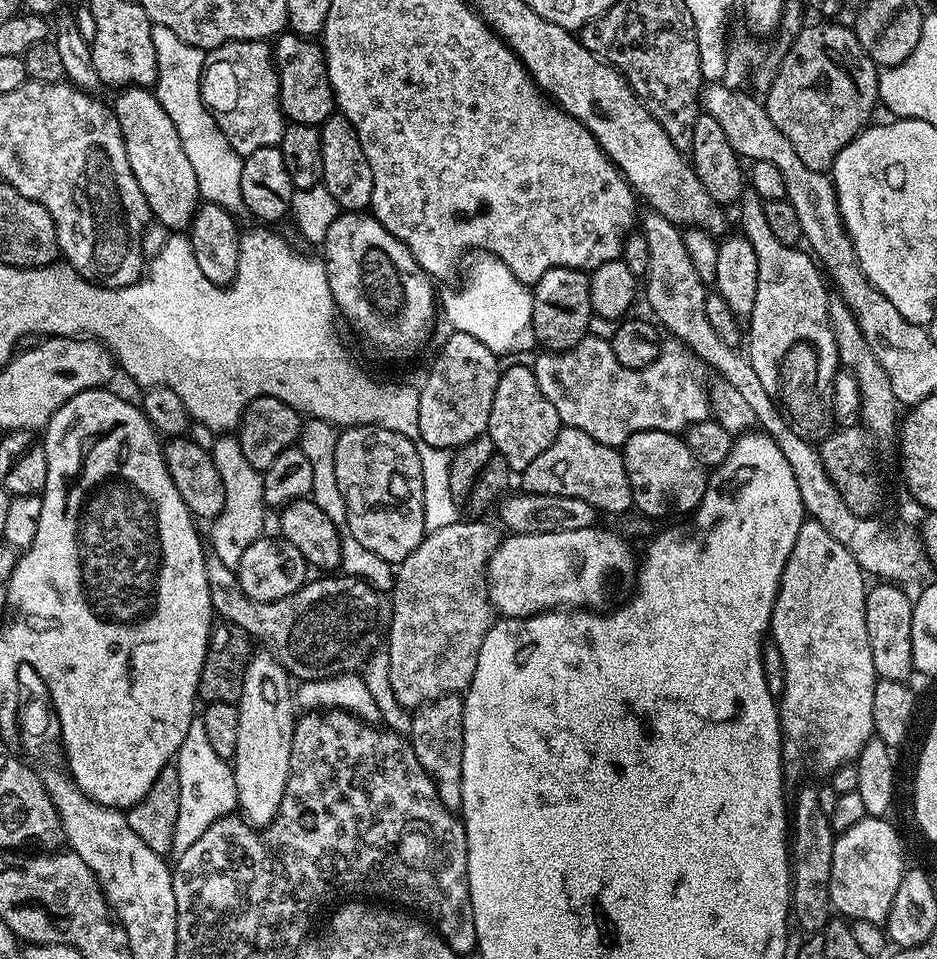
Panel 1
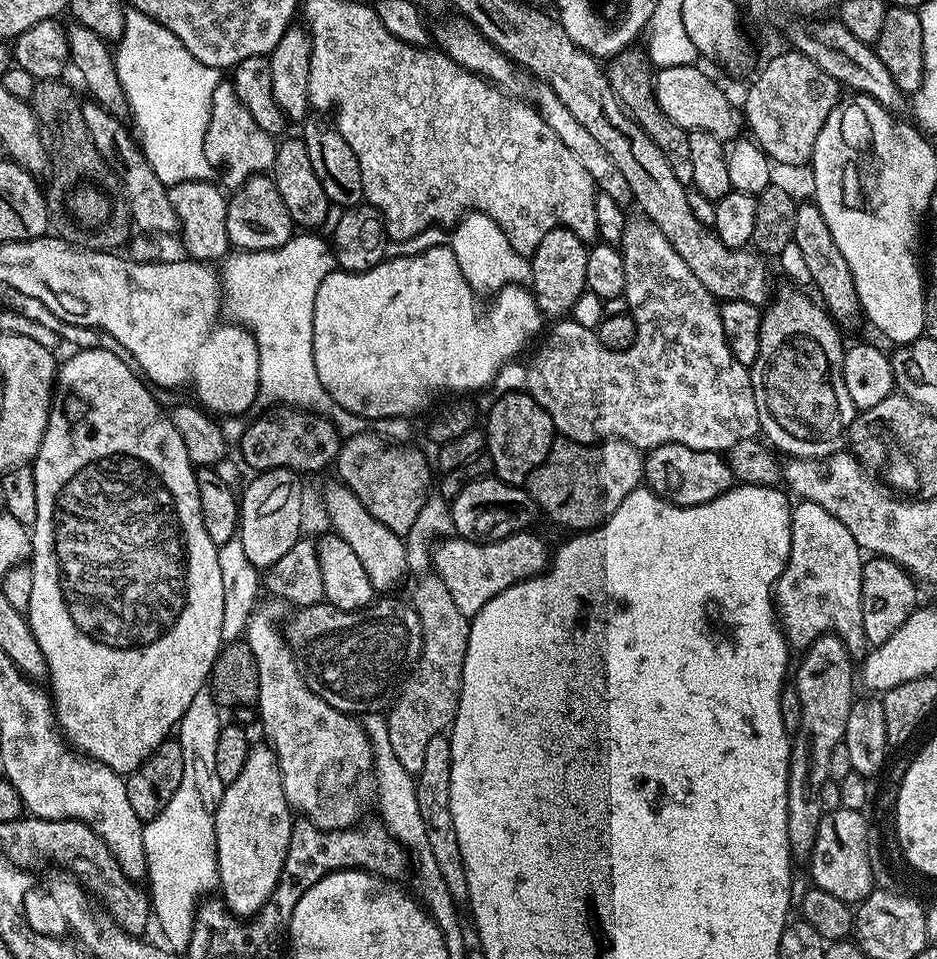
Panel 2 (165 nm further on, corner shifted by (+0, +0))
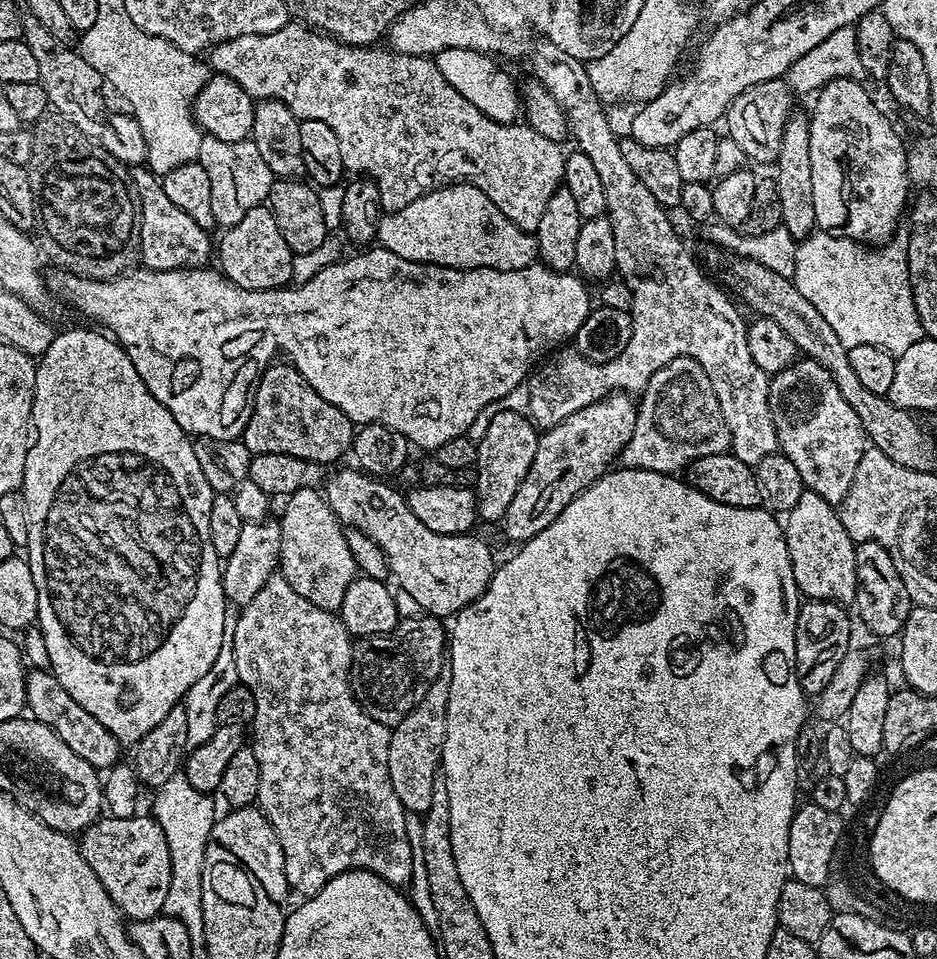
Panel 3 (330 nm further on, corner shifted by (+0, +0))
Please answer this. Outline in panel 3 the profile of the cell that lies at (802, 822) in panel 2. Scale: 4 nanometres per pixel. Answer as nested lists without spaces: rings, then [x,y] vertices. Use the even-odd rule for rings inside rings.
[[[805,599],[800,605],[800,613],[796,619],[796,679],[804,695],[809,698],[819,697],[820,692],[833,677],[838,662],[846,654],[852,640],[853,617],[849,609],[833,600]]]

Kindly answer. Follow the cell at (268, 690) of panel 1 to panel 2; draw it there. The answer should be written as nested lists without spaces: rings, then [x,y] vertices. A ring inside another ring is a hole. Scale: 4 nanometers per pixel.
[[[253,743],[249,747],[242,774],[238,774],[238,778],[234,778],[234,782],[225,787],[216,812],[217,870],[220,873],[218,892],[224,901],[224,907],[237,918],[255,916],[271,898],[276,883],[280,881],[294,823],[294,813],[288,807],[286,794],[282,790],[282,774],[276,751],[267,743],[259,743]]]

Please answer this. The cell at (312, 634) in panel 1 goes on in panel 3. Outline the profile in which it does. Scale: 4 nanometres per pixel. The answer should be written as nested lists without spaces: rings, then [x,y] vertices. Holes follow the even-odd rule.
[[[427,614],[397,619],[394,630],[377,636],[362,636],[352,646],[352,668],[348,683],[356,700],[389,730],[396,727],[410,710],[422,702],[426,690],[446,668],[446,628],[439,619]]]

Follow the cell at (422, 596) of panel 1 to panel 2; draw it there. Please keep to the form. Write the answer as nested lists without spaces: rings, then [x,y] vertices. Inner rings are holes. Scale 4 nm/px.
[[[428,574],[421,580],[424,581],[410,597],[410,603],[416,609],[422,626],[420,658],[386,712],[391,749],[402,766],[413,774],[422,770],[430,738],[447,733],[456,718],[462,690],[462,666],[466,662],[470,634],[469,617],[464,616],[458,606],[454,606],[454,598],[450,598],[450,590],[446,590],[440,577]]]

